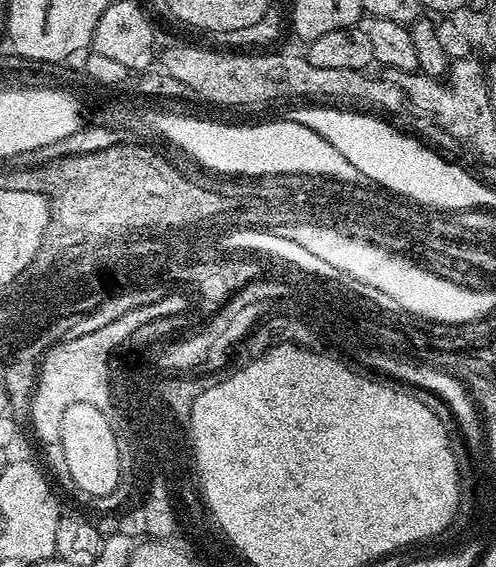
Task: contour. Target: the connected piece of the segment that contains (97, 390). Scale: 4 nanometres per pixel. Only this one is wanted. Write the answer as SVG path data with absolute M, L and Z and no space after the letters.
M172 292L169 296L153 298L149 305L138 306L130 310L114 322L107 323L105 327L91 331L90 334L70 341L61 340L52 345L44 353L40 367L36 373L36 393L32 399L32 418L30 428L36 431L41 445L60 443L60 427L62 426L62 414L78 402L86 402L90 406L104 404L107 400L107 384L104 379L104 359L107 359L108 351L124 339L136 325L144 324L144 321L153 322L154 319L166 318L167 315L178 315L185 311L189 297L180 292Z

